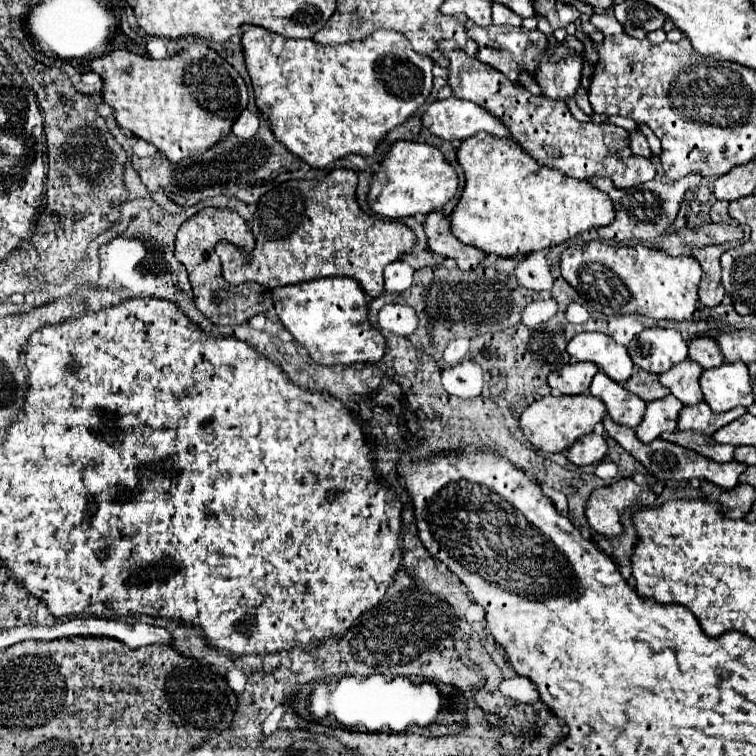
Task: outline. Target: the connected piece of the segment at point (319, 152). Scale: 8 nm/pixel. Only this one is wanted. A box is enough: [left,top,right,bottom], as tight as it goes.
[241,24,433,168]

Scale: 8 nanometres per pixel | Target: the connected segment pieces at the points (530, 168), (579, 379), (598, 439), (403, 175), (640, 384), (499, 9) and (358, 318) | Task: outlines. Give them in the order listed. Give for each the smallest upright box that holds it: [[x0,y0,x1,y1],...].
[[449,134,615,258],[549,362,597,394],[567,434,607,466],[367,140,459,218],[625,370,669,402],[493,4,523,26],[271,278,385,366]]

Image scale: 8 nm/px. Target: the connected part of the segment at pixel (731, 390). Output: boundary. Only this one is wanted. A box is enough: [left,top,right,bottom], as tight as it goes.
[699,362,753,412]

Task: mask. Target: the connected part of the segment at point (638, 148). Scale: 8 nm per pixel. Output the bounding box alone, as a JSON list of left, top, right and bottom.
[631,130,651,158]

